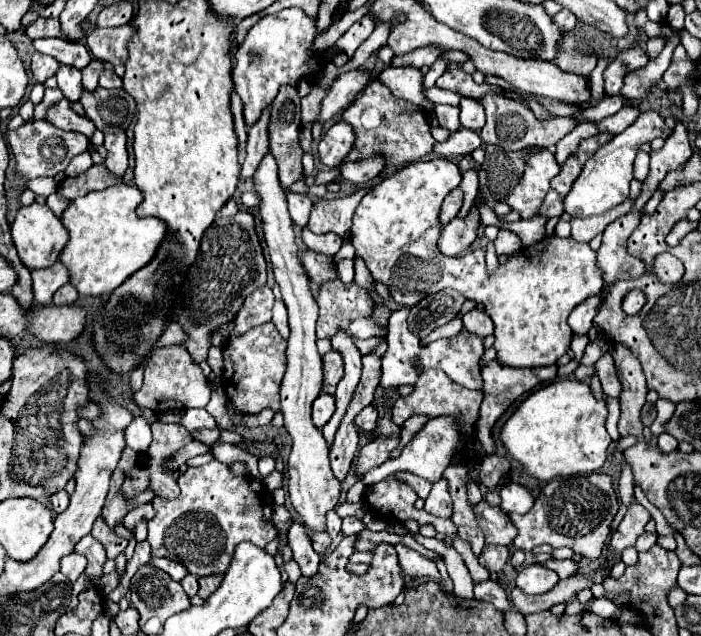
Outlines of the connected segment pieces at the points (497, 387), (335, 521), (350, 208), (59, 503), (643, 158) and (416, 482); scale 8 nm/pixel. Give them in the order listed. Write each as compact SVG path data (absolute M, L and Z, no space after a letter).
M491 361L487 367L481 369L481 375L483 375L483 393L485 393L485 399L483 399L483 405L481 405L481 411L479 411L479 419L475 423L475 429L477 429L477 435L487 451L487 455L491 455L495 451L495 445L493 445L493 439L491 439L491 427L495 425L495 421L505 413L505 409L517 399L521 397L523 393L531 391L537 383L541 381L551 381L555 379L555 371L558 366L551 365L551 367L537 367L537 369L513 369L513 367L505 367L497 361Z
M329 511L327 513L327 529L325 529L333 539L339 535L339 531L341 531L341 519L339 519L339 515L335 513L335 511Z
M365 185L359 187L353 195L347 197L331 197L331 199L319 199L309 215L307 229L313 233L337 233L339 237L347 237L351 223L353 223L353 213L357 205L361 203L363 195L370 191L372 187Z
M63 489L63 491L57 491L57 493L51 497L51 507L53 507L55 513L65 511L67 505L69 505L69 495L67 495L65 489Z
M639 151L635 157L635 179L645 181L647 175L649 175L649 153Z
M397 473L399 479L403 479L405 483L413 485L415 493L419 495L420 498L426 499L431 491L431 483L427 479L421 479L419 475L413 475L413 473Z

